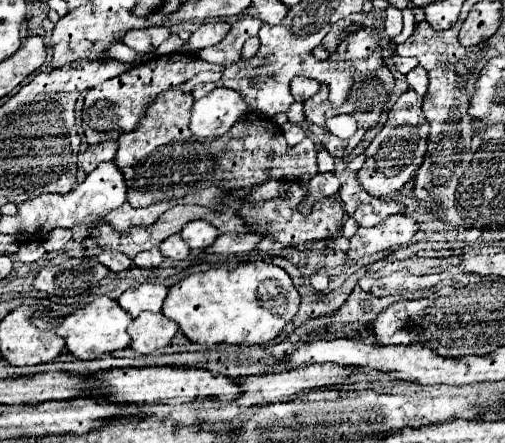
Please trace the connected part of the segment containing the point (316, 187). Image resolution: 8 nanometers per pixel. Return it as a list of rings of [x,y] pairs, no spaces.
[[[318,173],[308,181],[308,195],[300,205],[300,211],[310,213],[318,199],[332,197],[340,189],[340,181],[334,173]]]

